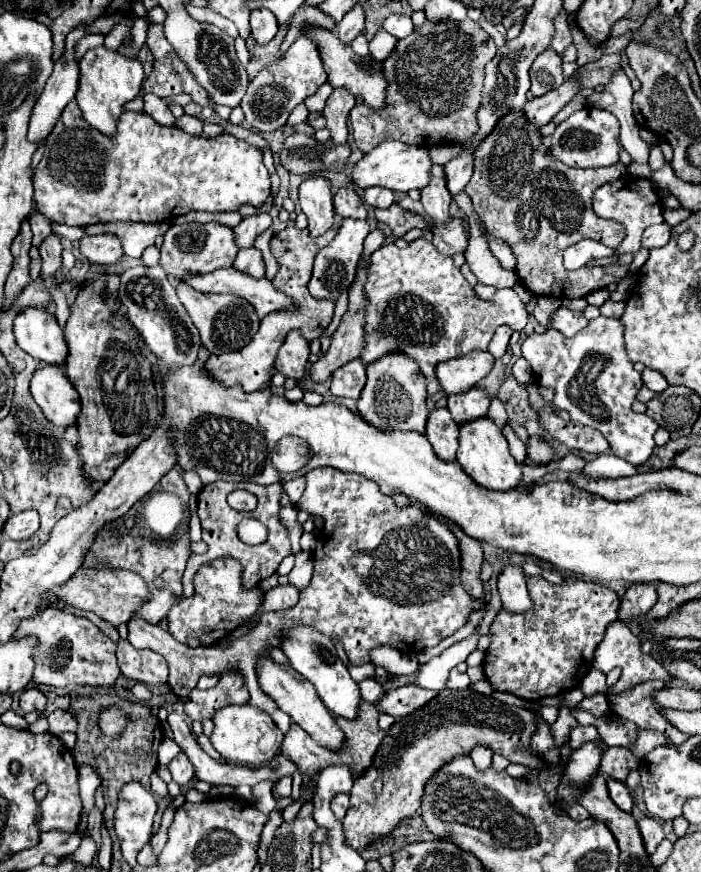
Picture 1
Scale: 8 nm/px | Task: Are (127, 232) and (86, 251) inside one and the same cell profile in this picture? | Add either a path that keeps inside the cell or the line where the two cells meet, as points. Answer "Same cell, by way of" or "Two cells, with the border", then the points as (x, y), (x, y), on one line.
Two cells, with the border (86, 234), (115, 235), (115, 237), (119, 238), (124, 254)

